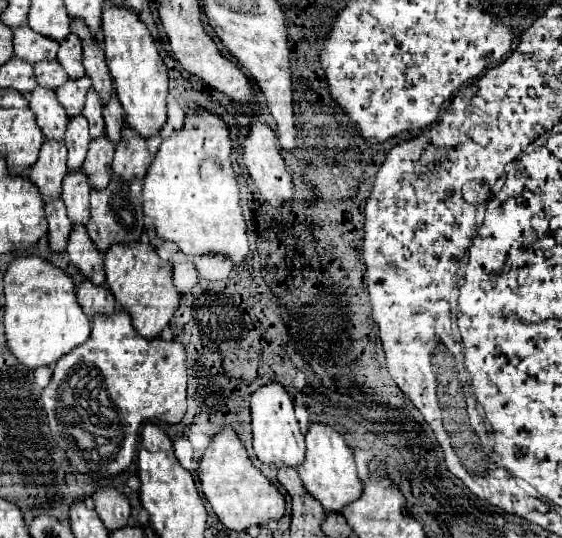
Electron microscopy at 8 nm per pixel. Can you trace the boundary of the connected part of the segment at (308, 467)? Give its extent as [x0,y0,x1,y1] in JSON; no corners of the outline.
[298,424,362,512]

